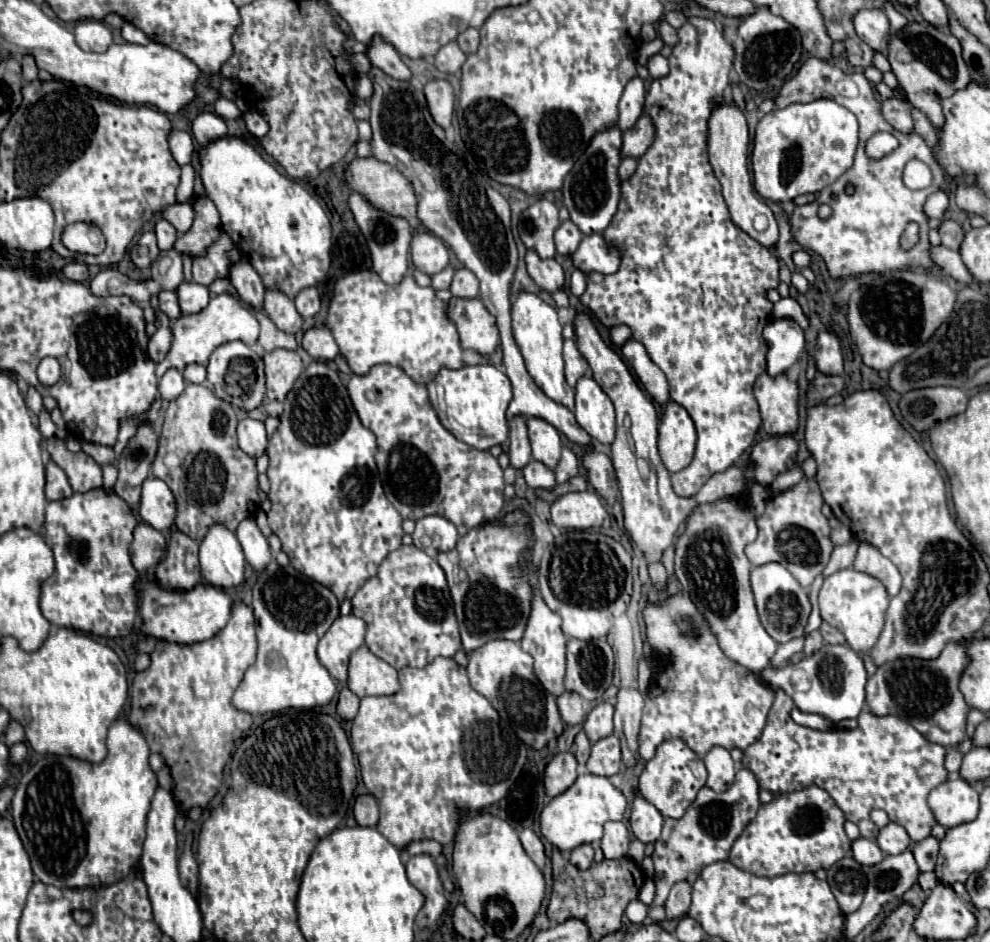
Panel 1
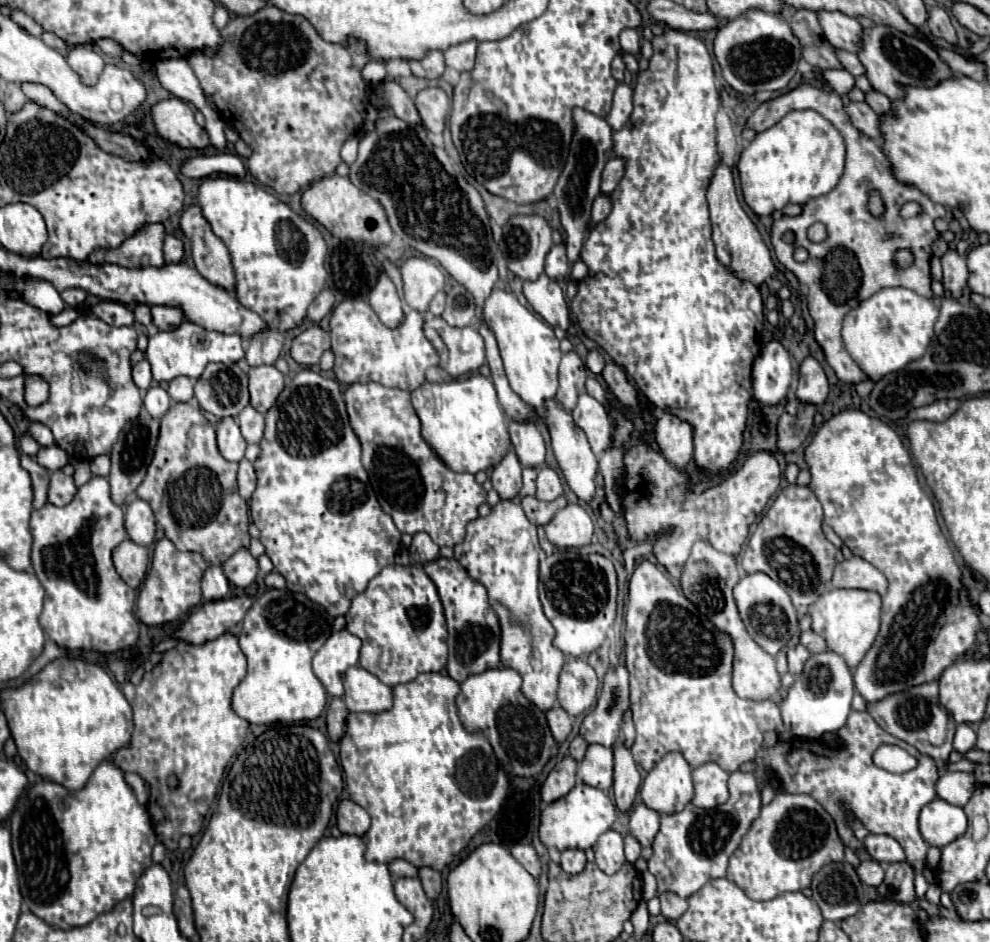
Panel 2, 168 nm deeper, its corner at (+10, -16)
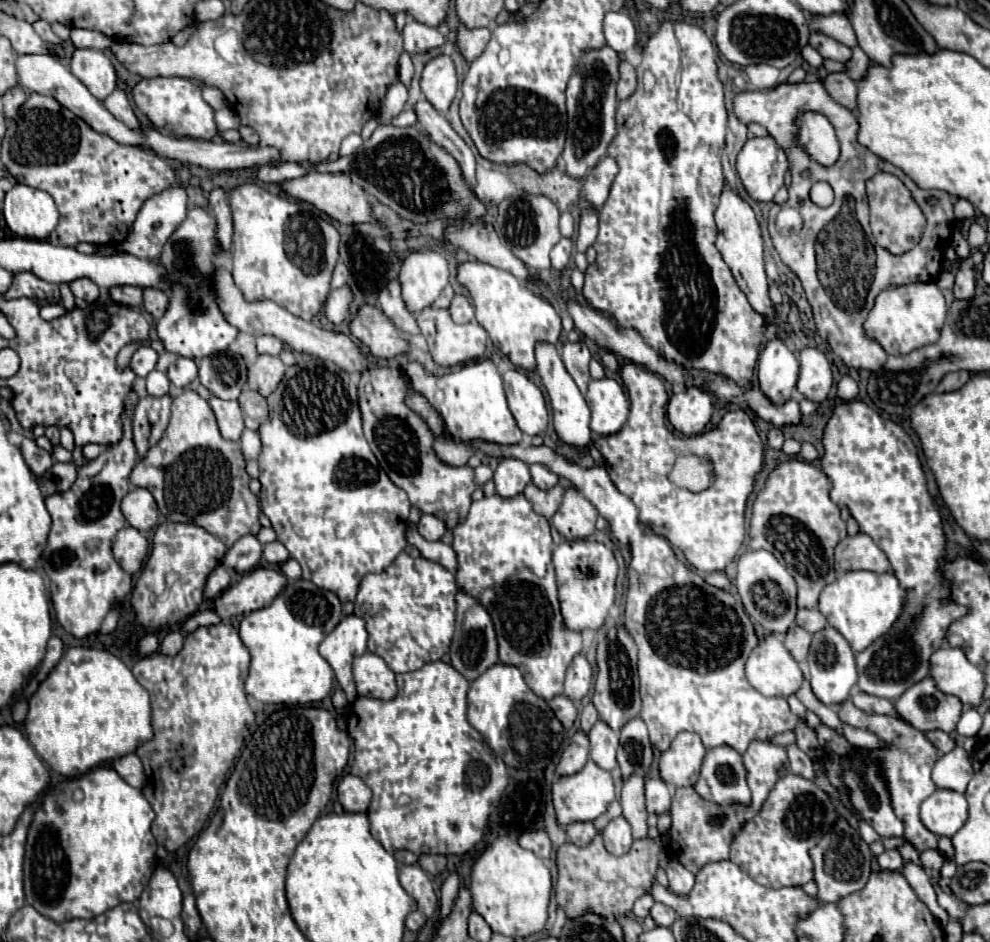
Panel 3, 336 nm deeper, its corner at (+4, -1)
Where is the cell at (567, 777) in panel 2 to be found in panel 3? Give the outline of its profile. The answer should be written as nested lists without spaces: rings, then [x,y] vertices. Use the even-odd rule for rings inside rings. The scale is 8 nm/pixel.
[[[577,731],[569,745],[563,749],[561,761],[557,765],[557,775],[571,775],[571,773],[579,773],[579,769],[583,769],[583,765],[589,759],[589,737],[583,731]]]

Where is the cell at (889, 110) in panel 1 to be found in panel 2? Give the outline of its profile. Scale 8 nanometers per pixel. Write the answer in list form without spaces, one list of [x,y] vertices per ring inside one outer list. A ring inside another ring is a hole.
[[[851,102],[851,104],[845,106],[845,110],[849,112],[849,118],[851,118],[853,126],[859,132],[867,134],[875,142],[879,142],[883,138],[883,132],[881,132],[881,116],[877,112],[873,112],[873,108],[867,102]]]

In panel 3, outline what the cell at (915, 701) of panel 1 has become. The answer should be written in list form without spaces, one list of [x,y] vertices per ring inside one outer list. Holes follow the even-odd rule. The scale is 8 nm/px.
[[[931,677],[915,683],[895,703],[897,713],[919,731],[941,729],[951,733],[961,717],[961,701],[953,695],[943,695],[935,689]]]

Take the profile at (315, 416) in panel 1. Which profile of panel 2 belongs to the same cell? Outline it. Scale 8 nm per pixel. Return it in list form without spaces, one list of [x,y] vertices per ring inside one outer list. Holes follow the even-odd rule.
[[[309,368],[301,370],[293,380],[287,382],[287,386],[283,388],[283,392],[277,398],[275,406],[265,414],[265,424],[267,424],[265,426],[265,436],[259,442],[261,456],[259,456],[259,460],[253,462],[255,472],[257,472],[257,490],[253,494],[253,522],[261,532],[259,540],[265,546],[265,554],[271,558],[275,570],[281,572],[283,578],[287,580],[287,588],[291,592],[305,594],[309,600],[321,604],[333,618],[343,616],[343,614],[347,614],[347,610],[351,606],[351,600],[367,588],[369,580],[377,572],[381,572],[381,568],[385,568],[385,566],[389,566],[393,562],[395,552],[399,550],[399,544],[401,544],[401,532],[395,528],[391,516],[387,516],[381,510],[381,506],[379,506],[379,502],[375,498],[375,492],[373,492],[373,488],[369,484],[367,472],[365,472],[365,468],[361,464],[359,438],[355,436],[355,432],[349,426],[349,418],[347,418],[347,412],[345,412],[345,402],[343,402],[343,396],[339,392],[339,384],[335,380],[325,378],[325,376],[321,376],[321,374],[317,374],[317,372],[309,370]]]

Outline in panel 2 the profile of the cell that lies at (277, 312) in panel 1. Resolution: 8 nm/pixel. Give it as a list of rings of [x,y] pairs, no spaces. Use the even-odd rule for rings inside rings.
[[[261,330],[251,336],[247,350],[245,350],[245,360],[249,366],[259,366],[259,364],[275,364],[279,358],[281,350],[285,344],[285,336],[279,330]]]

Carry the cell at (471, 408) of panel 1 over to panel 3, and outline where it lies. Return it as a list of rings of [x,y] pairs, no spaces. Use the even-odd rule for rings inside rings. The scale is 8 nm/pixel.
[[[479,359],[479,361],[467,363],[461,369],[443,377],[429,375],[419,363],[411,363],[411,361],[401,361],[401,371],[409,377],[411,387],[423,393],[431,401],[431,405],[435,405],[435,409],[443,413],[443,419],[447,421],[447,431],[453,435],[453,439],[435,441],[433,445],[441,463],[451,465],[451,467],[465,465],[473,453],[471,449],[467,449],[467,445],[463,445],[463,441],[483,439],[483,441],[495,441],[501,445],[511,445],[511,443],[521,441],[523,433],[517,427],[507,407],[503,381],[491,359]]]

